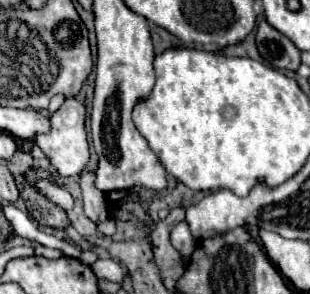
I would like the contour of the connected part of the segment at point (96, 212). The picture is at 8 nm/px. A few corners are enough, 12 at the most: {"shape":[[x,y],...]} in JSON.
{"shape":[[96,172],[78,176],[84,212],[98,224],[108,218],[106,196],[96,188]]}

